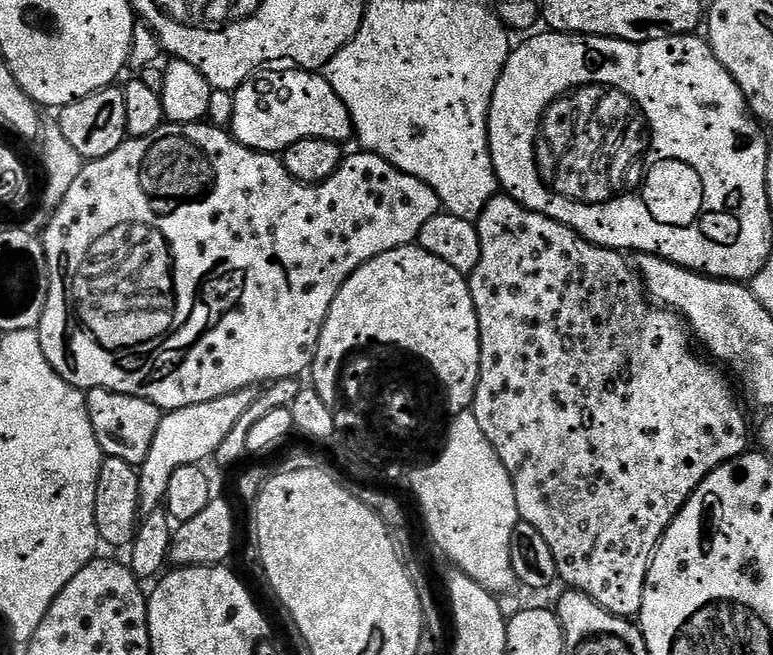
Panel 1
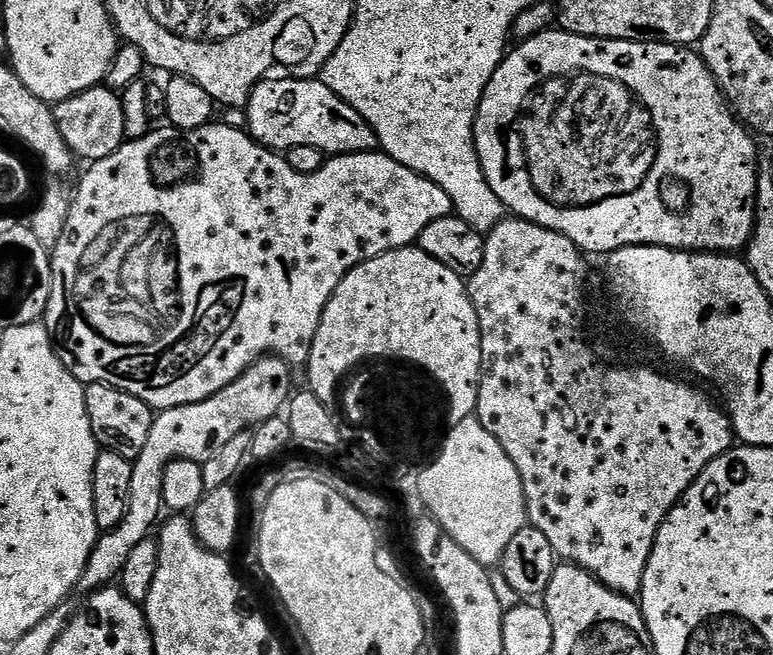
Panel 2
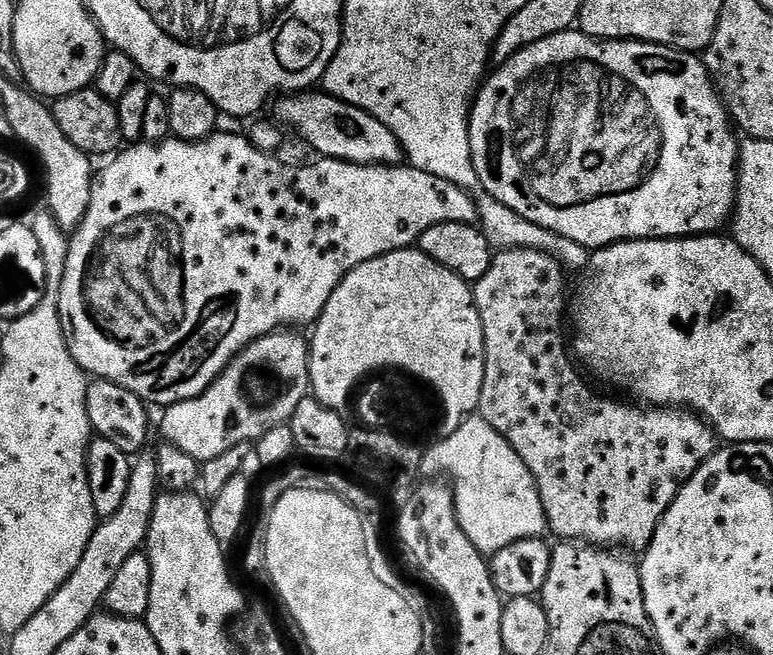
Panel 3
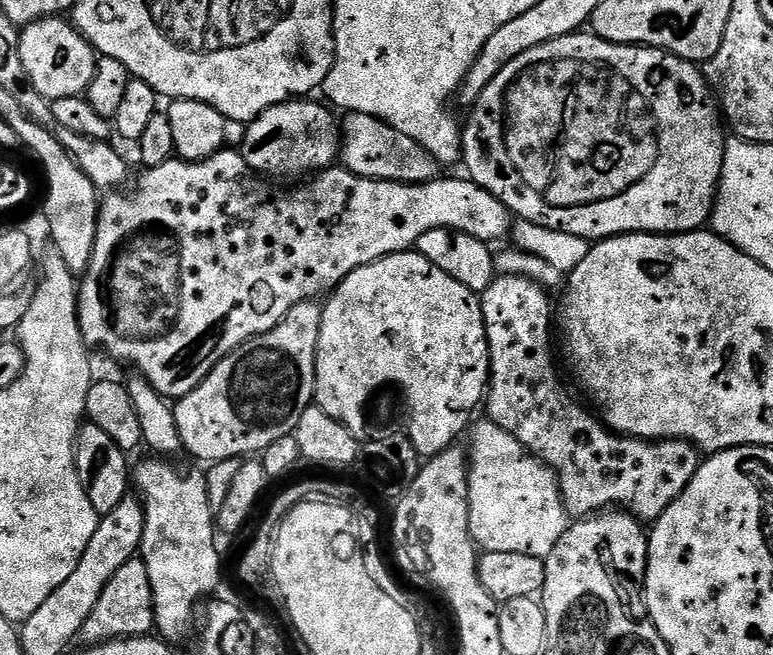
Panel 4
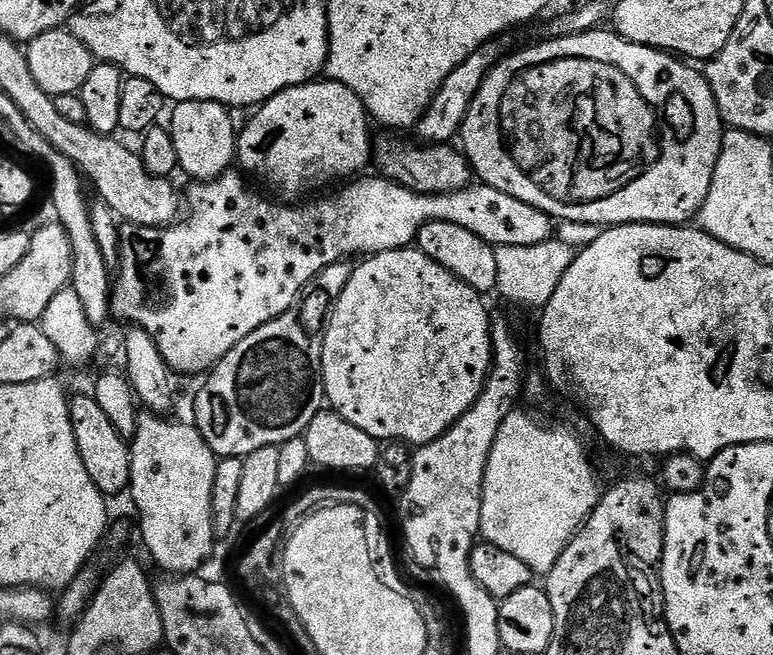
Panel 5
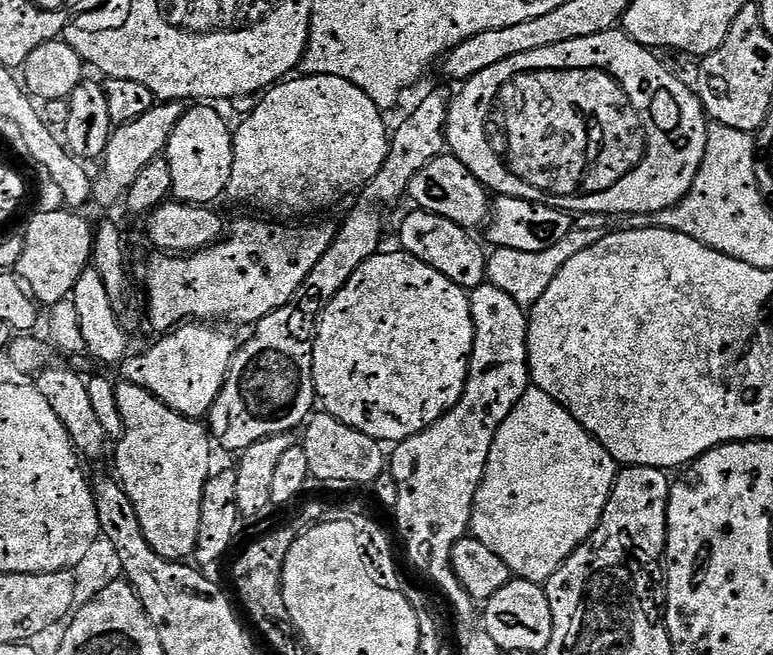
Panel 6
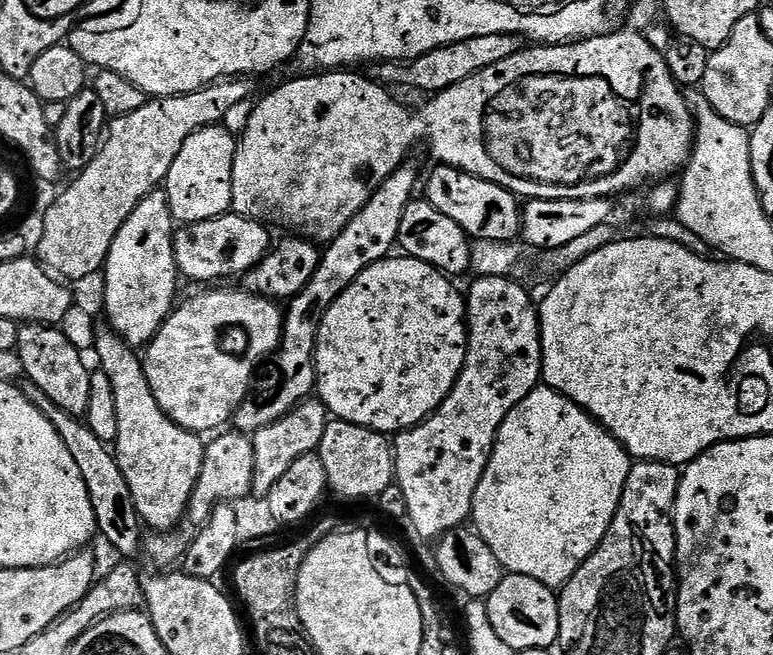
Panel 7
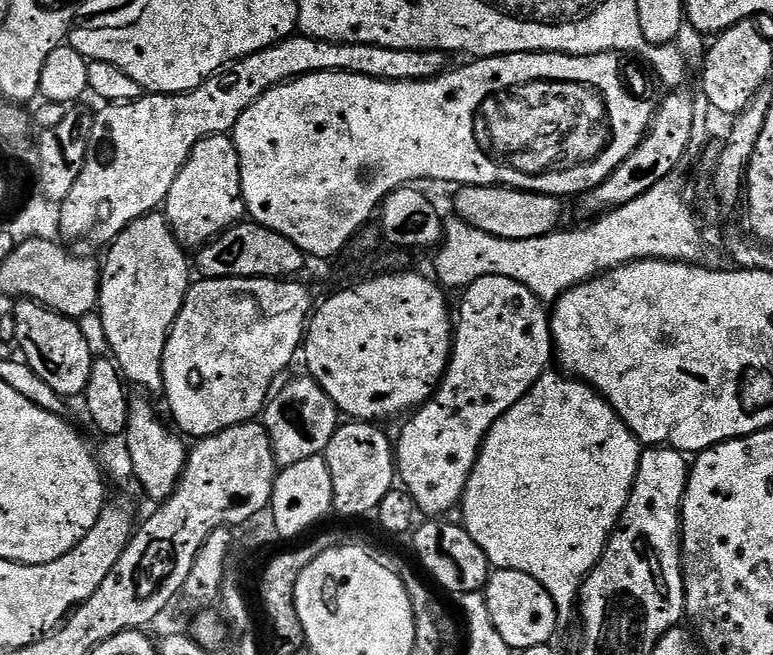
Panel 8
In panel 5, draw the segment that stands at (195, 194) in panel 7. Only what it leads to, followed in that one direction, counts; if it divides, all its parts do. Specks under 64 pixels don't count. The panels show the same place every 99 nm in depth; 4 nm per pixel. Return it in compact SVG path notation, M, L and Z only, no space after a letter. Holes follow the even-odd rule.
M186 100L175 105L170 131L179 171L199 182L215 180L233 167L238 156L238 128L232 125L229 109L209 100Z

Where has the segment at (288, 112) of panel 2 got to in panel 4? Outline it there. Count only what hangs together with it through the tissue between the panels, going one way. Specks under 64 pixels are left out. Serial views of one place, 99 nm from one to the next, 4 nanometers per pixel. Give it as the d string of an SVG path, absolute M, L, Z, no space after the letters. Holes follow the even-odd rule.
M348 112L342 120L342 143L338 152L343 167L356 176L371 180L389 180L399 184L424 184L441 175L442 166L414 138L394 130L384 120L370 114Z

